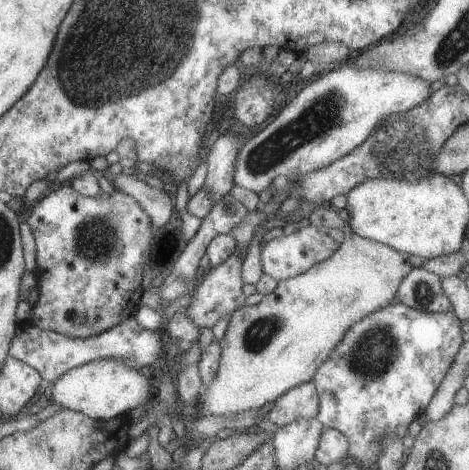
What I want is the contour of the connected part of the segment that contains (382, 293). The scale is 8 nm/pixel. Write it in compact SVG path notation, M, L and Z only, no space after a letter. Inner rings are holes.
M316 205L309 214L309 220L343 232L341 244L329 258L309 266L305 272L277 279L275 289L270 294L263 295L257 304L243 305L230 314L225 334L218 342L221 354L215 378L200 397L200 414L237 414L245 410L260 413L286 390L310 381L315 370L329 358L329 352L341 342L345 330L349 330L349 326L359 322L366 314L383 310L389 305L396 296L401 280L412 269L404 253L355 234L333 206Z

